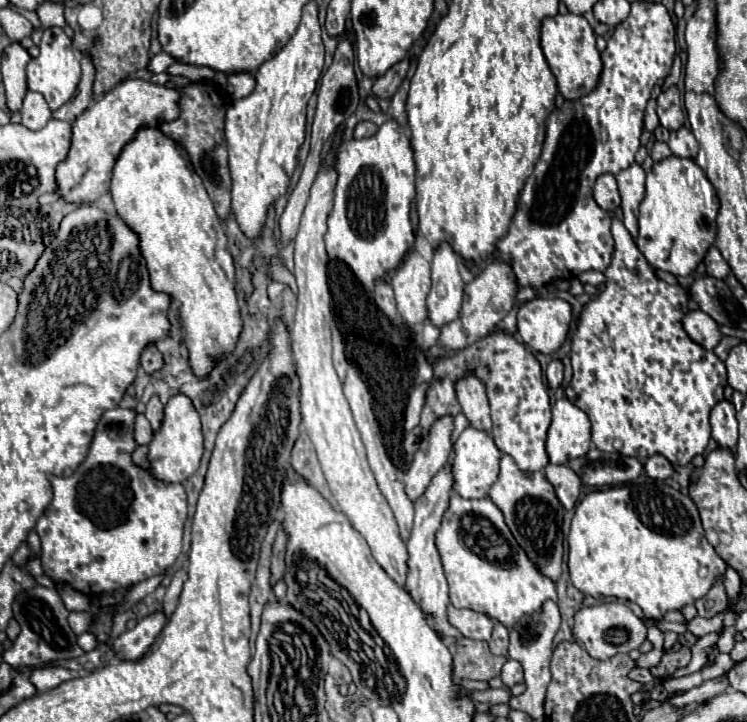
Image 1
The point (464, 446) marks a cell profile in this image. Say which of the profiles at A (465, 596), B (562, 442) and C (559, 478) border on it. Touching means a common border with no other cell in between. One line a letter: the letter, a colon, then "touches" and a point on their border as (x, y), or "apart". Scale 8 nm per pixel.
A: touches (468, 498)
B: apart
C: apart

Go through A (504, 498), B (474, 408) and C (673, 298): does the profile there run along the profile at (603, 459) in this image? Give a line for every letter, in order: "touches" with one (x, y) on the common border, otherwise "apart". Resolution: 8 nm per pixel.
A: apart
B: apart
C: touches (631, 456)

